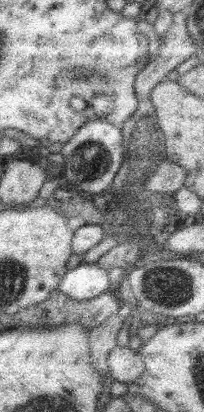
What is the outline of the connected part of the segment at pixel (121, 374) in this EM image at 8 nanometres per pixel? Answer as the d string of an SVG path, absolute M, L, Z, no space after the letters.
M113 346L108 351L106 362L111 379L124 384L133 381L143 371L140 355L128 346Z

